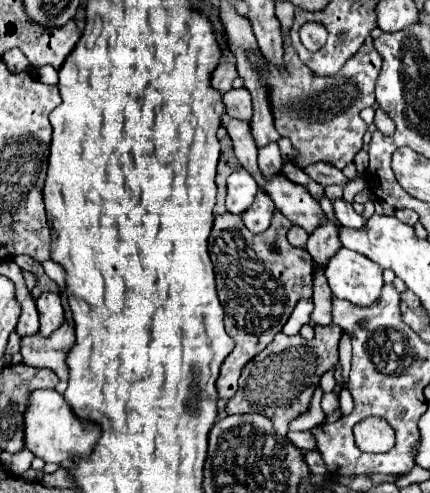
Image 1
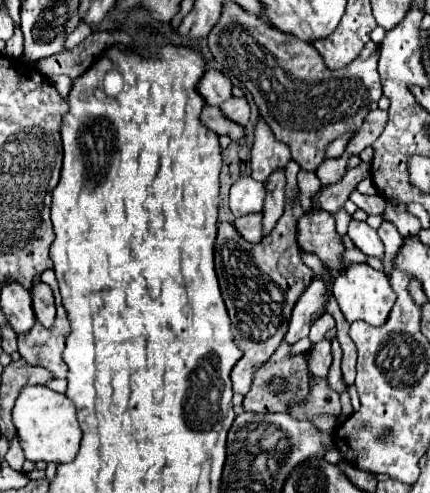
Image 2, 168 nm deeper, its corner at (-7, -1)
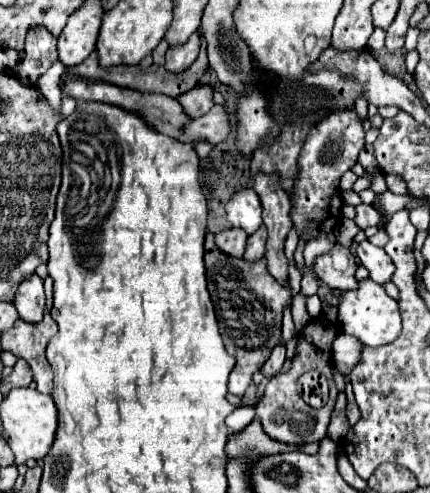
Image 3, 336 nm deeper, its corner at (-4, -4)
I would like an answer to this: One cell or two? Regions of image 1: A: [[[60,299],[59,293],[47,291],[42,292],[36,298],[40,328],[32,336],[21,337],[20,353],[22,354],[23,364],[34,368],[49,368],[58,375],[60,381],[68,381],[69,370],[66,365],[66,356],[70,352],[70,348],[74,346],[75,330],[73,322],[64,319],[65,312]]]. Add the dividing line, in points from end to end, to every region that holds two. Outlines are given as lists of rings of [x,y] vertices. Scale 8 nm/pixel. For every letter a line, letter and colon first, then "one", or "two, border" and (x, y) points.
A: two, border (64, 319), (49, 335), (43, 335), (39, 330)

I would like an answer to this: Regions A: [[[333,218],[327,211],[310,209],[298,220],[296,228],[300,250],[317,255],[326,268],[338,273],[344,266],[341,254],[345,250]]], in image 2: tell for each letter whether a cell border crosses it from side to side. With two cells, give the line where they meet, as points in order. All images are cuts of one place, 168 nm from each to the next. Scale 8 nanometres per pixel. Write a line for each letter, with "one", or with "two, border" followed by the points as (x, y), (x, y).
A: one

